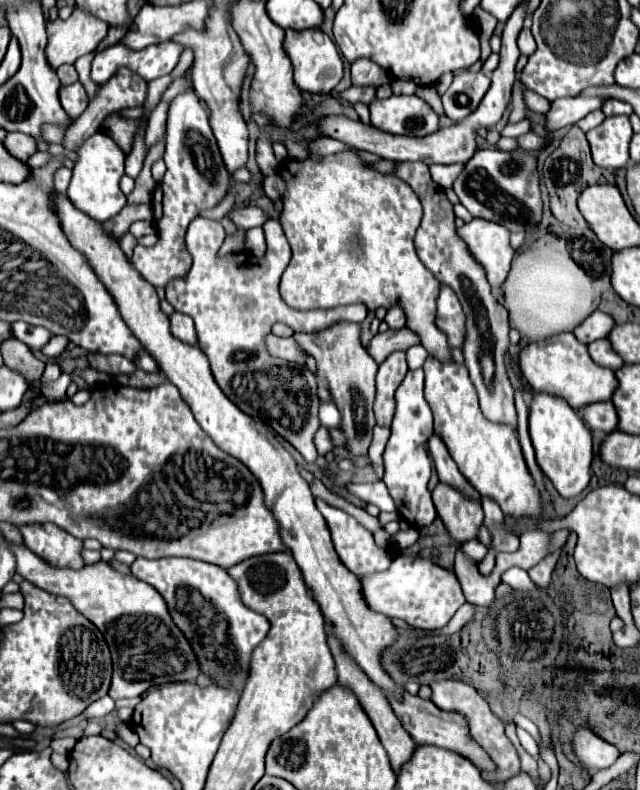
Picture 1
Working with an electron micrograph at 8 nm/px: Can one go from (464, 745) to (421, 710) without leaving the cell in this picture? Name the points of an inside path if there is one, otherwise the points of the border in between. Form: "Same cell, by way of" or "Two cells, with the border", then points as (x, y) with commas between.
Same cell, by way of (438, 729)

